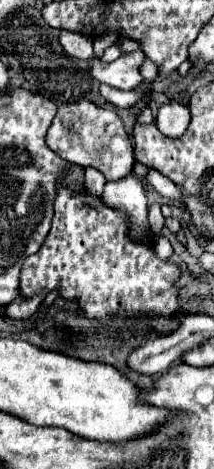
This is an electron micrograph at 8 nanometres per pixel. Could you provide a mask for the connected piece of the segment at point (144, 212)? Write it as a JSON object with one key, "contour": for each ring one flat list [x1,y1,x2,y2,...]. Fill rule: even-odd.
{"contour":[[132,174,132,176,124,176,122,180,106,182,102,200,106,200,108,206,114,206,126,212,134,236,142,238,144,232,150,232,148,208,146,208,148,206,146,188,138,176]]}

